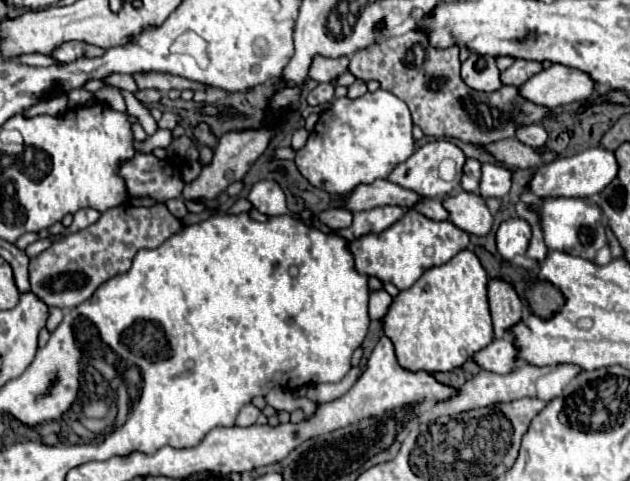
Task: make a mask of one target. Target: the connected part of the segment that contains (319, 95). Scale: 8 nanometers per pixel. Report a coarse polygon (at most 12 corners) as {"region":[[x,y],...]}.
{"region":[[318,84],[306,98],[318,106],[334,98],[334,84]]}

